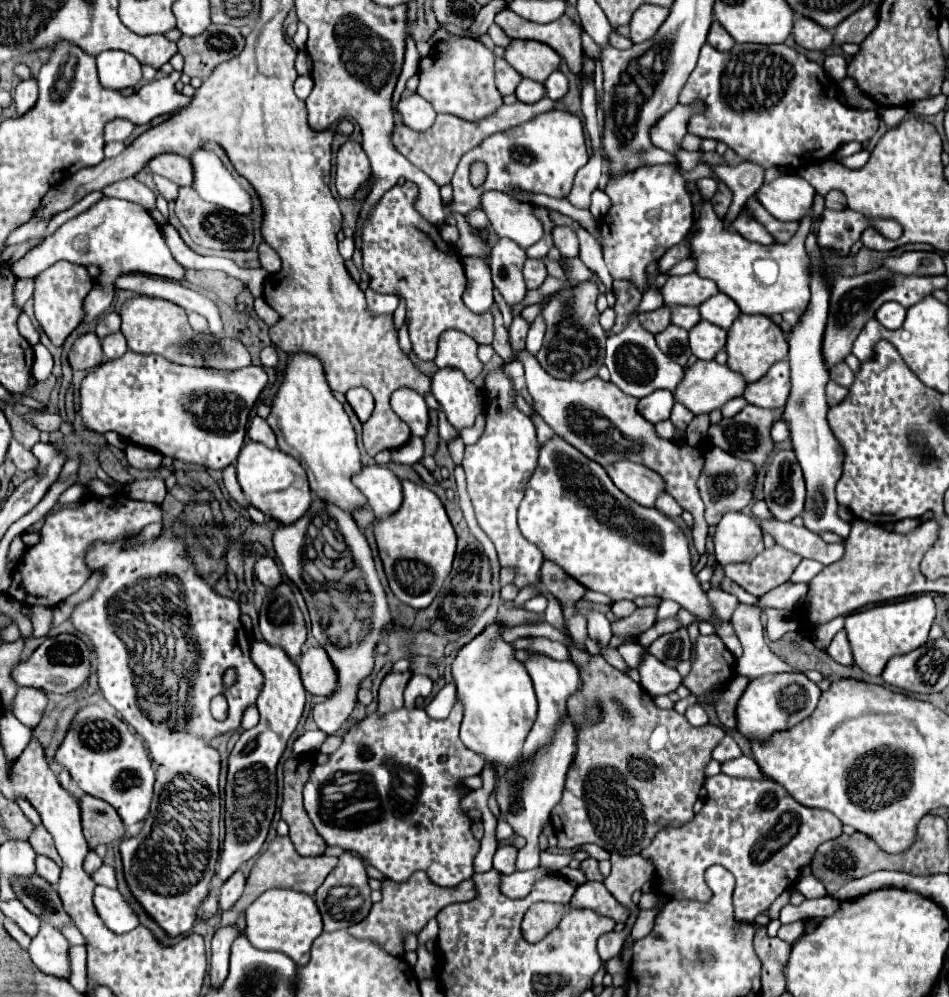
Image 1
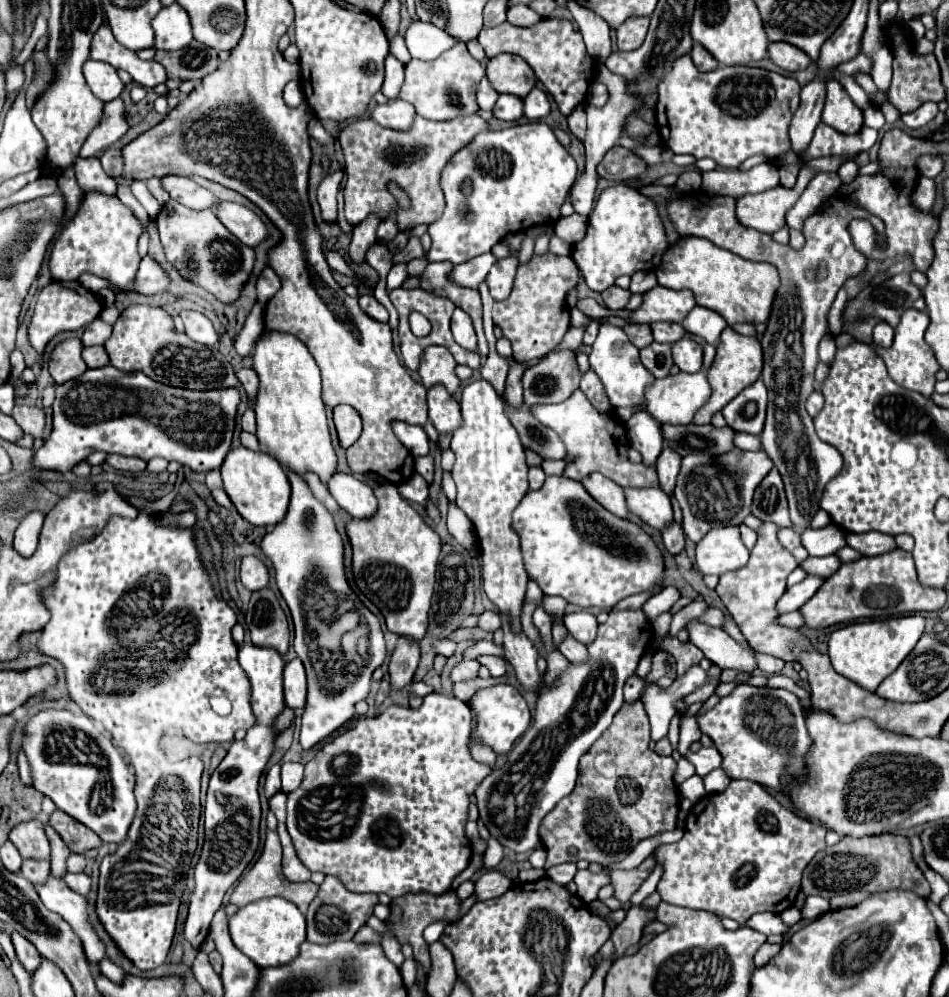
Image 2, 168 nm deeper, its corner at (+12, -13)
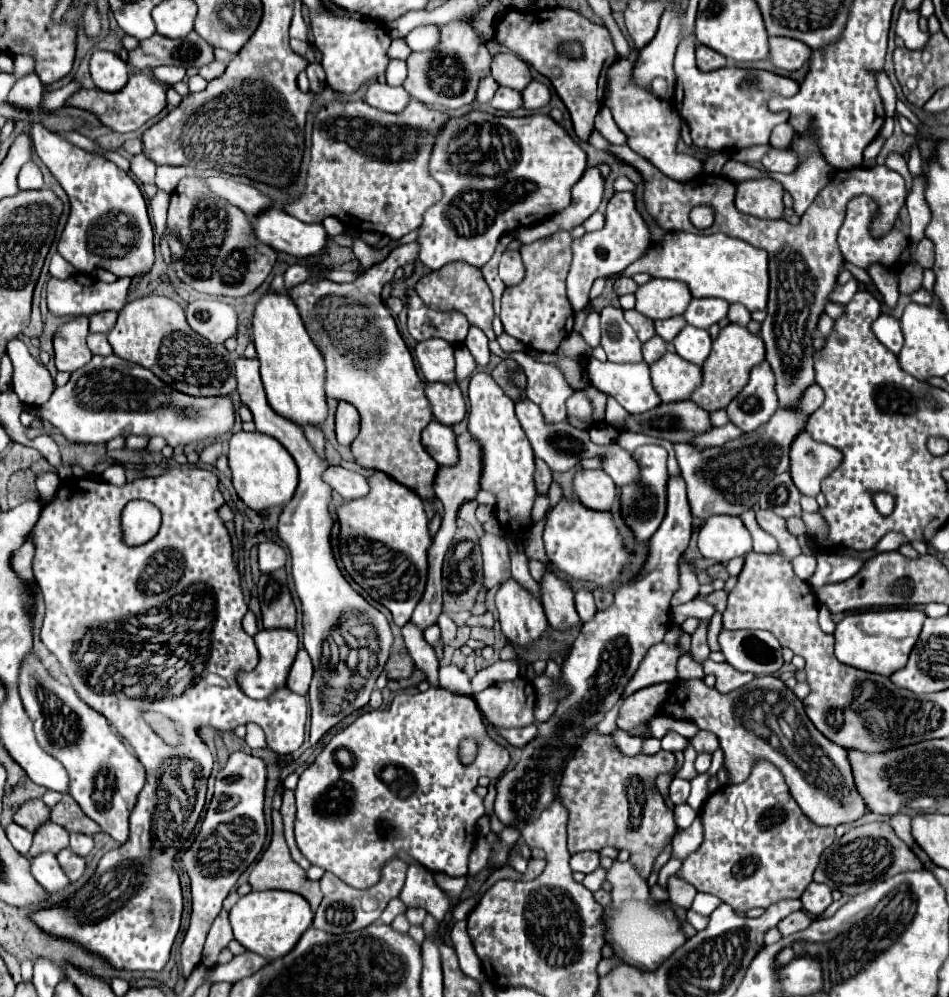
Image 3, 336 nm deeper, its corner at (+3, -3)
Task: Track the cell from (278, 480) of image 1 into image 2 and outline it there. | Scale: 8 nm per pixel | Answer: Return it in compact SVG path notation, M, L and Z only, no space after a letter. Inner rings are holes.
M237 447L225 457L225 463L221 465L221 477L225 493L229 495L241 517L247 519L249 523L273 527L285 519L291 497L291 485L287 473L273 457L249 451L245 447Z

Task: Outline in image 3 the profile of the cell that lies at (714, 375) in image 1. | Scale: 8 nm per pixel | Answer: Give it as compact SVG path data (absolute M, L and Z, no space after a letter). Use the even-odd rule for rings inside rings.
M666 353L650 365L650 377L662 403L676 403L690 399L692 391L702 383L702 369L676 353Z

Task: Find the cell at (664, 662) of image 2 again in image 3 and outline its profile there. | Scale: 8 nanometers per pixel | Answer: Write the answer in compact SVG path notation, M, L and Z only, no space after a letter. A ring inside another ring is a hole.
M682 655L678 659L678 677L682 679L704 679L704 671L700 663L694 663L690 655Z

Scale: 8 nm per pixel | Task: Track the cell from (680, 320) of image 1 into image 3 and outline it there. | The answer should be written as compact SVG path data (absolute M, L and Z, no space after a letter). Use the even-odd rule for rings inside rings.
M670 317L670 319L664 319L664 321L654 321L656 333L664 341L672 341L682 331L684 325L686 325L686 319L684 317Z

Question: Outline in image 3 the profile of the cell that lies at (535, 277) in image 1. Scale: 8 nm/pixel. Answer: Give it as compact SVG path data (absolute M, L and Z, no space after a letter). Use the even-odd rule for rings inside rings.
M558 231L530 245L522 245L520 249L526 275L518 285L506 287L502 295L500 319L504 331L522 341L528 349L542 353L556 351L558 345L568 337L568 333L572 333L574 309L566 297L566 275L572 261L570 245L572 235L568 231Z

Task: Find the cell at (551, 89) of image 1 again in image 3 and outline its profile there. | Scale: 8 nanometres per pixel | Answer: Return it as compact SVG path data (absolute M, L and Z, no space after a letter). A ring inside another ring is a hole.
M532 81L524 91L522 91L522 105L526 109L540 109L544 105L548 105L550 101L550 91L546 85L542 85L540 81Z

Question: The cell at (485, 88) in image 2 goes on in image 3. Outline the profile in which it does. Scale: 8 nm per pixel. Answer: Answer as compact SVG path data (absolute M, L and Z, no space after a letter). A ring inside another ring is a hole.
M486 77L486 79L482 79L482 83L478 85L476 99L478 99L480 103L490 103L492 97L494 97L494 93L496 93L496 89L498 89L498 83L496 83L492 77Z

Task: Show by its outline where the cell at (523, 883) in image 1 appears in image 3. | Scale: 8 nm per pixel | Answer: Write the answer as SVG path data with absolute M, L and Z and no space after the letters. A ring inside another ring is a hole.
M458 921L458 923L454 925L450 937L452 937L452 943L454 943L456 955L458 955L458 959L460 959L462 971L464 971L468 977L476 979L476 981L484 981L484 971L482 971L482 967L480 967L480 959L478 959L474 947L472 947L472 941L470 941L470 937L468 937L468 933L466 933L466 923L464 923L464 921Z

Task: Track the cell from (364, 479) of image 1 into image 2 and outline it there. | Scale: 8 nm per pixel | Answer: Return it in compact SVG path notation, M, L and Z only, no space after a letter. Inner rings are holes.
M335 473L329 481L329 491L335 501L353 519L369 519L377 511L377 497L373 487L359 481L351 473Z

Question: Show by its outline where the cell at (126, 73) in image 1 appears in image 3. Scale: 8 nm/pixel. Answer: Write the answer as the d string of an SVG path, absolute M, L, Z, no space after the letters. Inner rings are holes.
M94 51L90 57L90 75L98 89L120 91L128 83L126 63L110 51Z

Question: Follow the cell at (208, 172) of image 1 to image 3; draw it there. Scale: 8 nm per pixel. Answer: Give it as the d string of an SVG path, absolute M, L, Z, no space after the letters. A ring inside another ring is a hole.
M270 209L252 217L256 237L272 249L298 259L318 257L328 251L326 231L322 223L302 223L282 209Z

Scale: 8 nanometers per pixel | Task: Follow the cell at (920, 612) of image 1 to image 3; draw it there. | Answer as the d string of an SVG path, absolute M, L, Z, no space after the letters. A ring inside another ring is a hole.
M870 609L846 615L834 631L834 655L840 663L886 675L890 677L894 671L902 669L908 661L908 655L920 635L922 623L926 615L920 609Z

